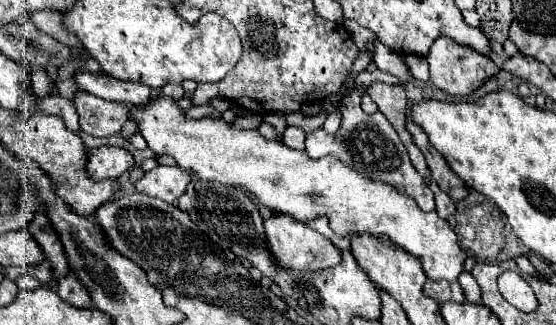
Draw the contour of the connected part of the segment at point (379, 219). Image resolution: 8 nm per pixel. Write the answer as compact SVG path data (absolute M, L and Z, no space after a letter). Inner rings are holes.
M153 98L147 106L133 106L131 120L139 122L139 134L155 154L173 156L179 168L195 172L201 180L239 184L251 190L263 206L289 214L299 222L327 216L333 232L339 236L351 232L387 234L393 244L421 262L425 276L431 280L457 282L463 272L467 254L461 250L459 238L447 220L439 218L437 212L421 212L413 198L405 198L395 188L361 176L333 156L311 160L305 152L265 140L257 130L233 130L227 122L213 118L189 120L173 98Z

